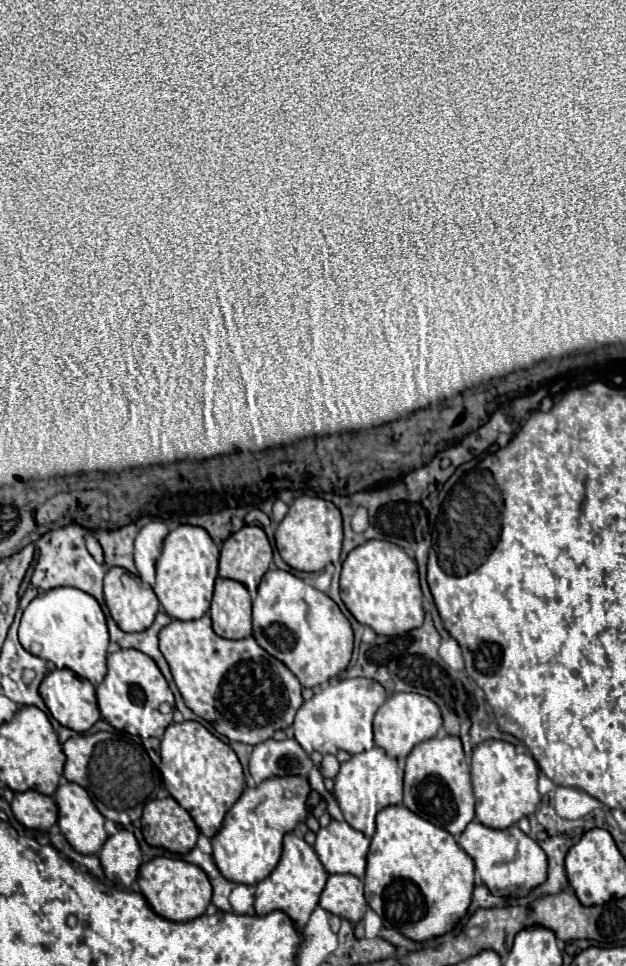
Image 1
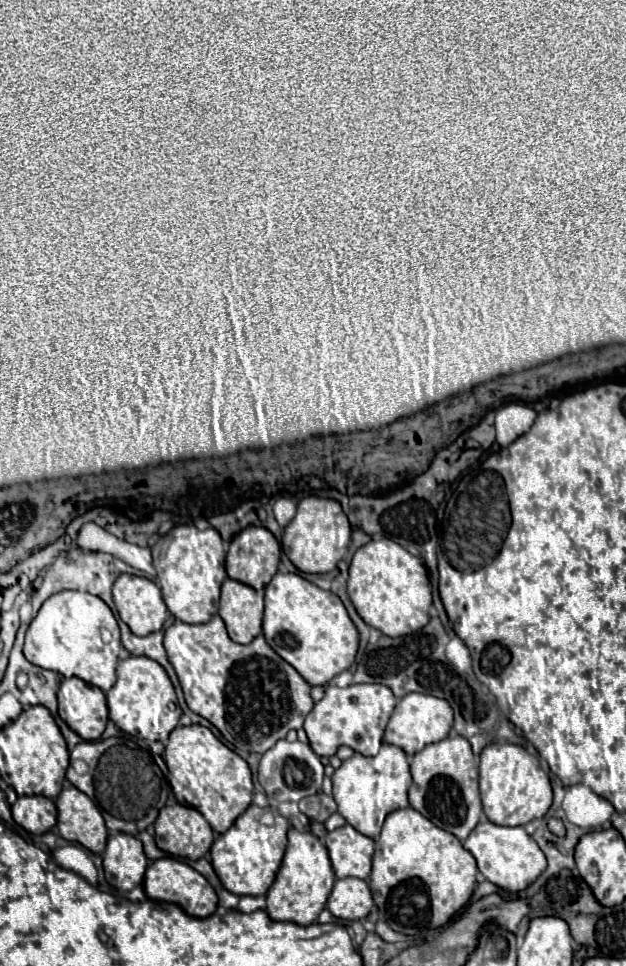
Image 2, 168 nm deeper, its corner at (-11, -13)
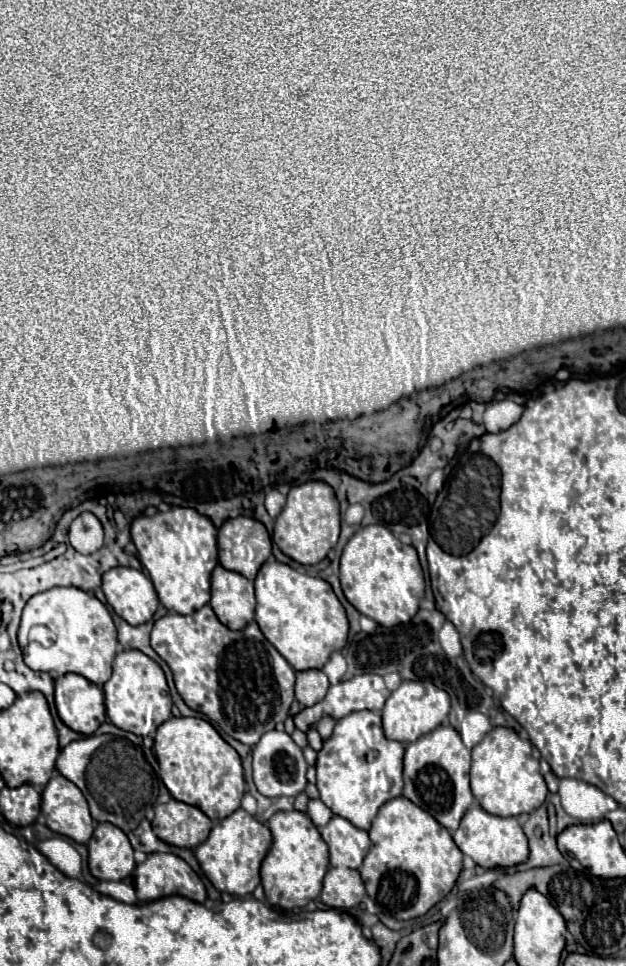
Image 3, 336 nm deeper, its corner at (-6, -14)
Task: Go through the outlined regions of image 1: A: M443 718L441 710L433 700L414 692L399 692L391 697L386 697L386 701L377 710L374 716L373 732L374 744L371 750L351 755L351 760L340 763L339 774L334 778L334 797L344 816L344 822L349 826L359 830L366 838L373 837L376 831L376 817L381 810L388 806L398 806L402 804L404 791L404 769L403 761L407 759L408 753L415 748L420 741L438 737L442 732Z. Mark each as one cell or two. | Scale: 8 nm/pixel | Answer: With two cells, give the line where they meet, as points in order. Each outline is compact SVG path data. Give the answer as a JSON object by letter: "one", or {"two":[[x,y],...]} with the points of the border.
{"A":{"two":[[376,746],[380,747],[393,759],[402,762]]}}

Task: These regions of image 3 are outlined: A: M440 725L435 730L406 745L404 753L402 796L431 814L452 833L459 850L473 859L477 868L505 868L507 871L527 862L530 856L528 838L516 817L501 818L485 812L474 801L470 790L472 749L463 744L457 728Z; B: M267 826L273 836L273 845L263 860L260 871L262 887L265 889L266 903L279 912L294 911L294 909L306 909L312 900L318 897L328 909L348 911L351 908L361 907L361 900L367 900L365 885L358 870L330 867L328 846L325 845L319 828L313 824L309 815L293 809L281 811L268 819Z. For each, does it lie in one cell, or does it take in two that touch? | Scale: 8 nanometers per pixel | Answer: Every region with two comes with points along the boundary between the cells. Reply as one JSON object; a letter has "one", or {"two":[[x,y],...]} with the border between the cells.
{"A":{"two":[[474,801],[460,819],[456,830],[452,833]]},"B":{"two":[[329,866],[322,879],[319,897]]}}

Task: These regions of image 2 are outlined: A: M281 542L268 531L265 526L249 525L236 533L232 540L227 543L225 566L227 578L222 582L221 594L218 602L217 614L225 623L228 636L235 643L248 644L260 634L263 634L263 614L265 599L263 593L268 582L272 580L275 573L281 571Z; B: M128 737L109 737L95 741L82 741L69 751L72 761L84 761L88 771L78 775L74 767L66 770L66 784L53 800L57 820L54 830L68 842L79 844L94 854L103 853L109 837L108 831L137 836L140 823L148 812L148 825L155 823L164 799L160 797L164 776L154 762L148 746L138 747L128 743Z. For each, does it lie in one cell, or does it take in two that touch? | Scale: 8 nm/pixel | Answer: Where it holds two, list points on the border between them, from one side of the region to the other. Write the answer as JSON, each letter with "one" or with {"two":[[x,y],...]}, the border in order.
{"A":{"two":[[227,577],[229,576],[248,584],[262,593]]},"B":{"two":[[66,783],[68,782],[79,788],[93,802],[109,830]]}}

